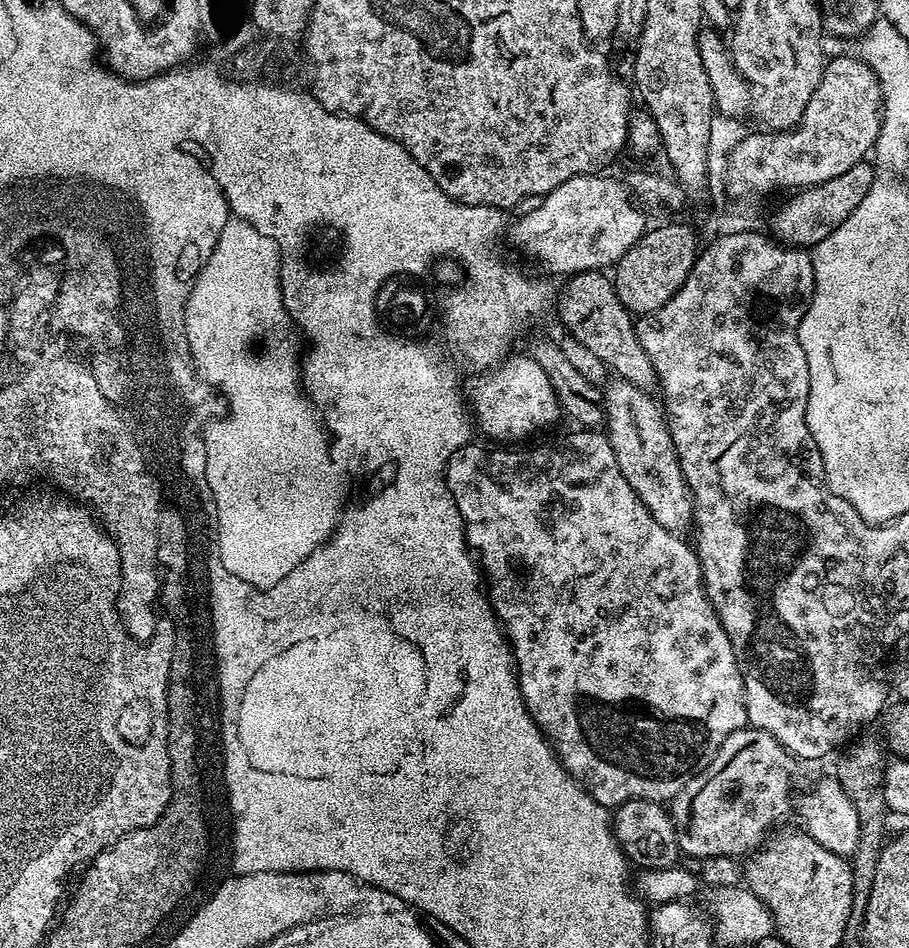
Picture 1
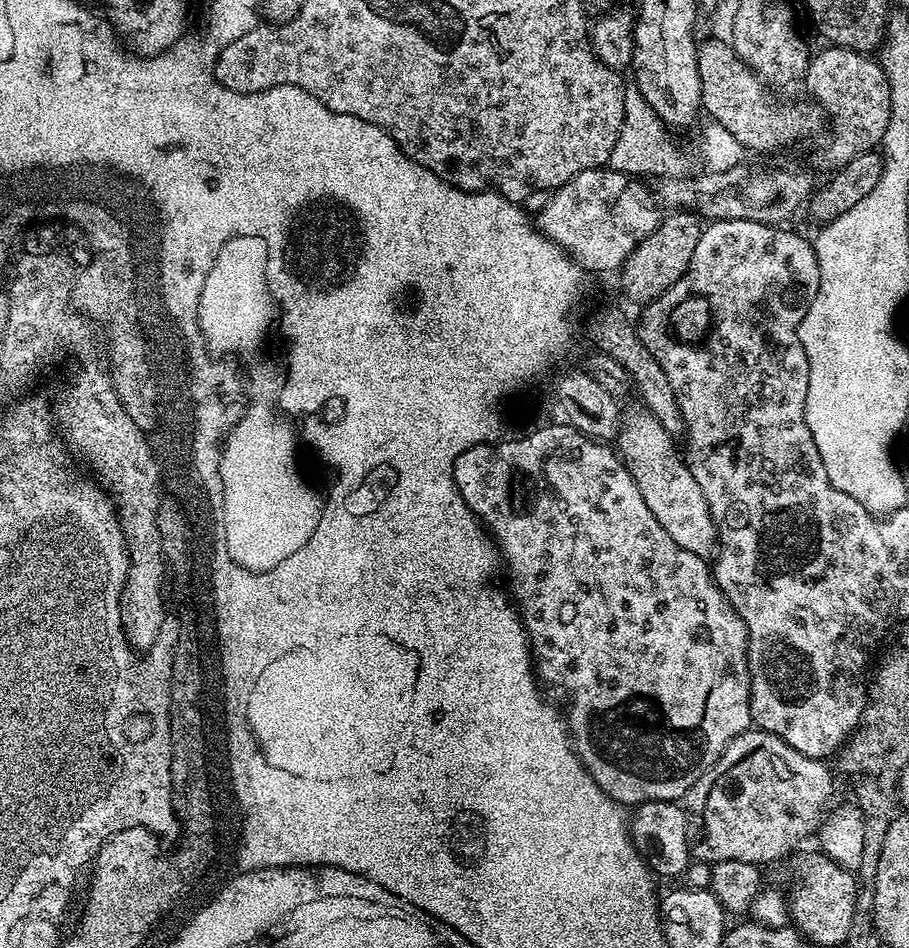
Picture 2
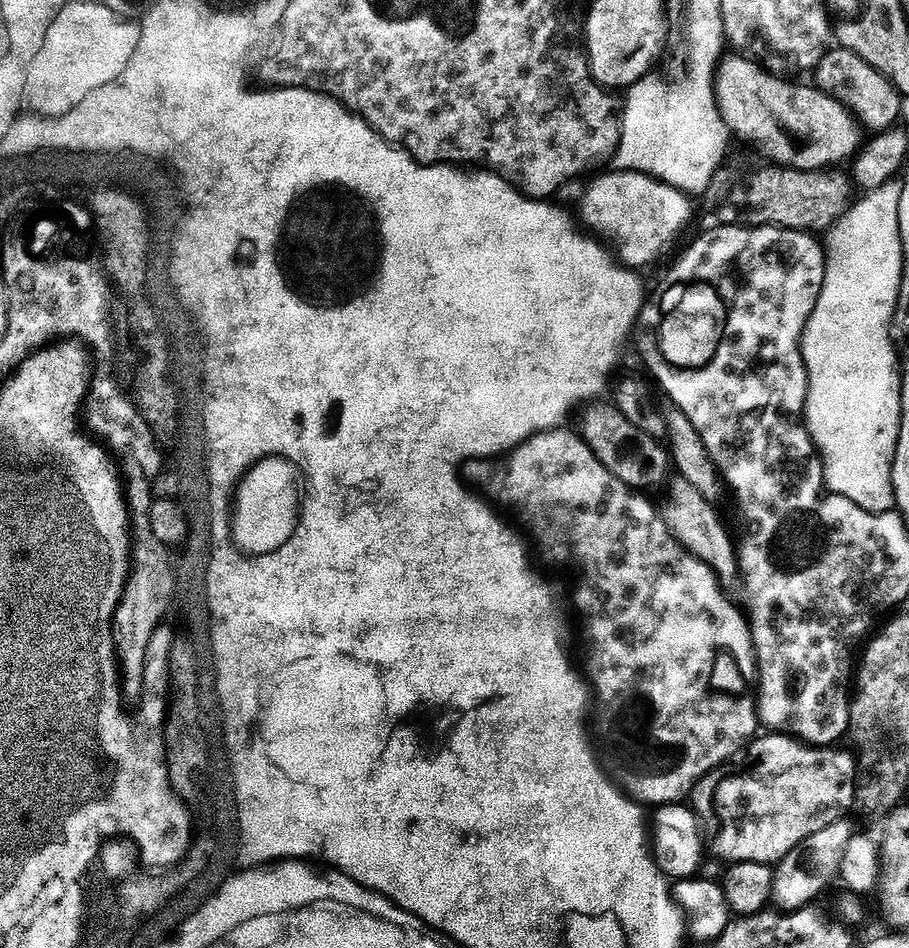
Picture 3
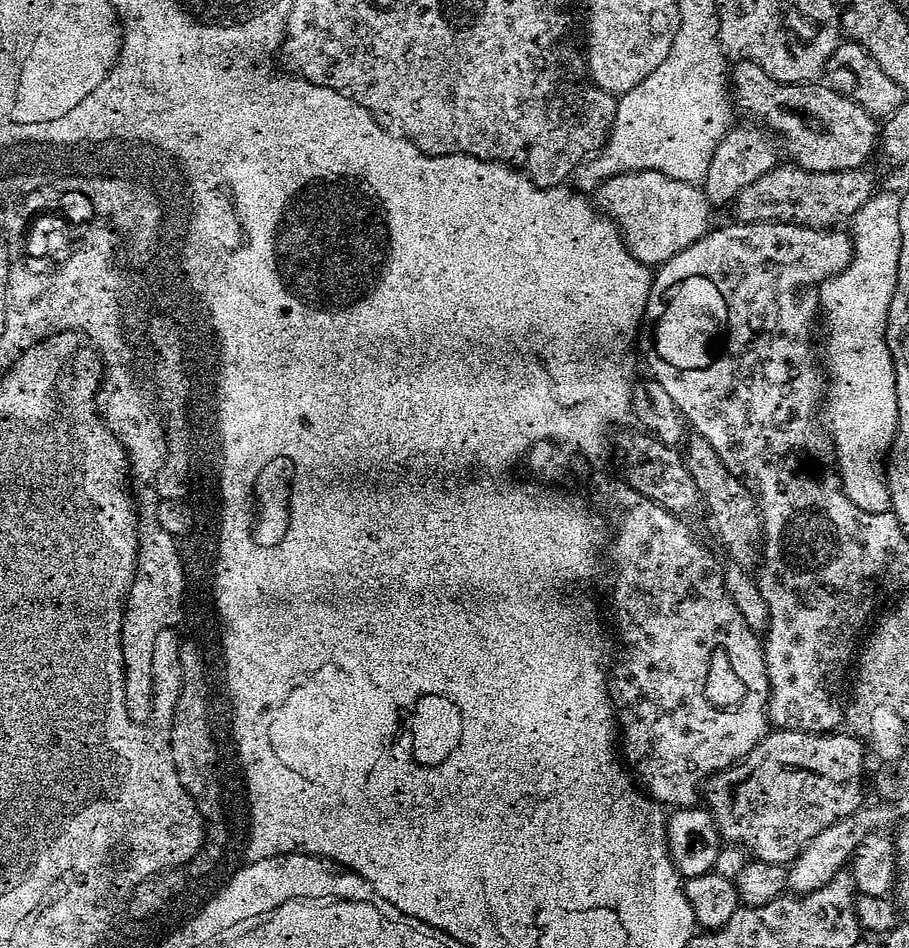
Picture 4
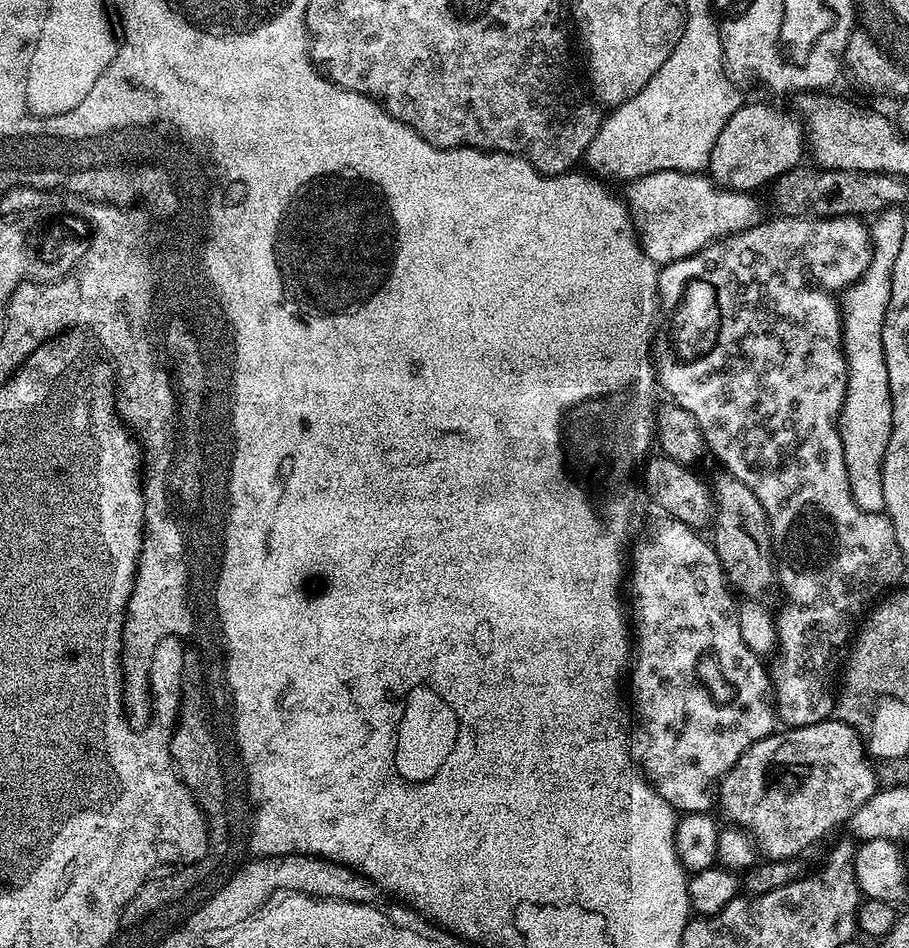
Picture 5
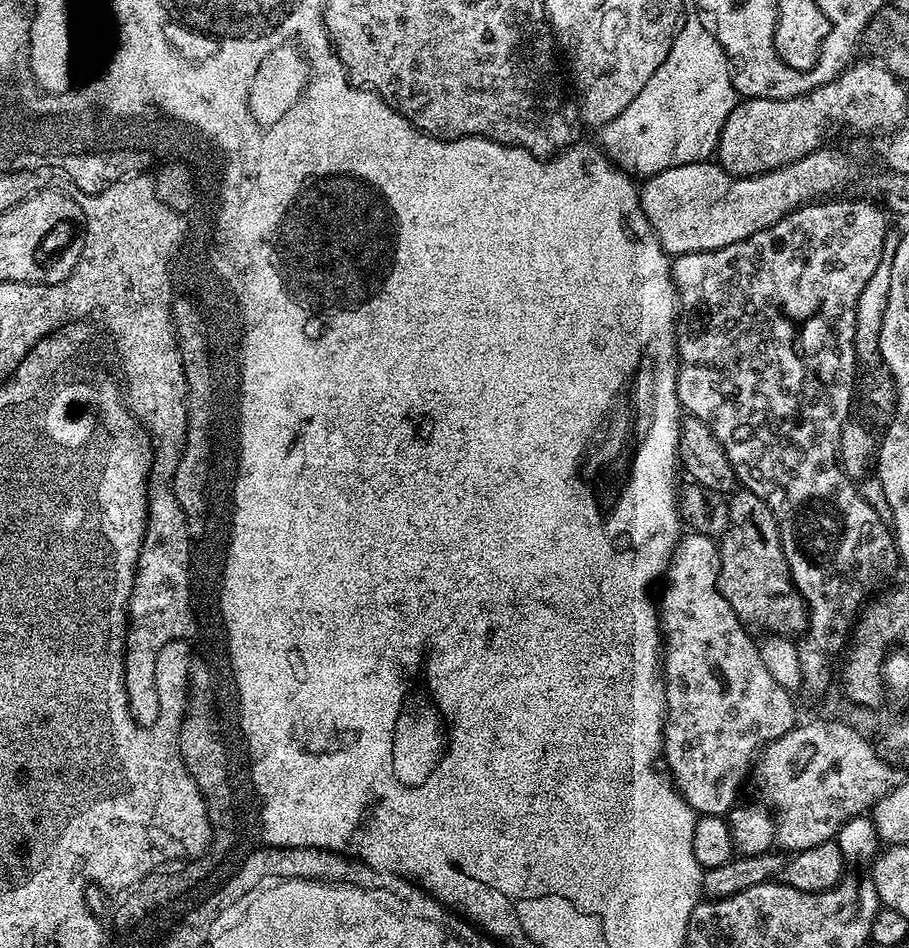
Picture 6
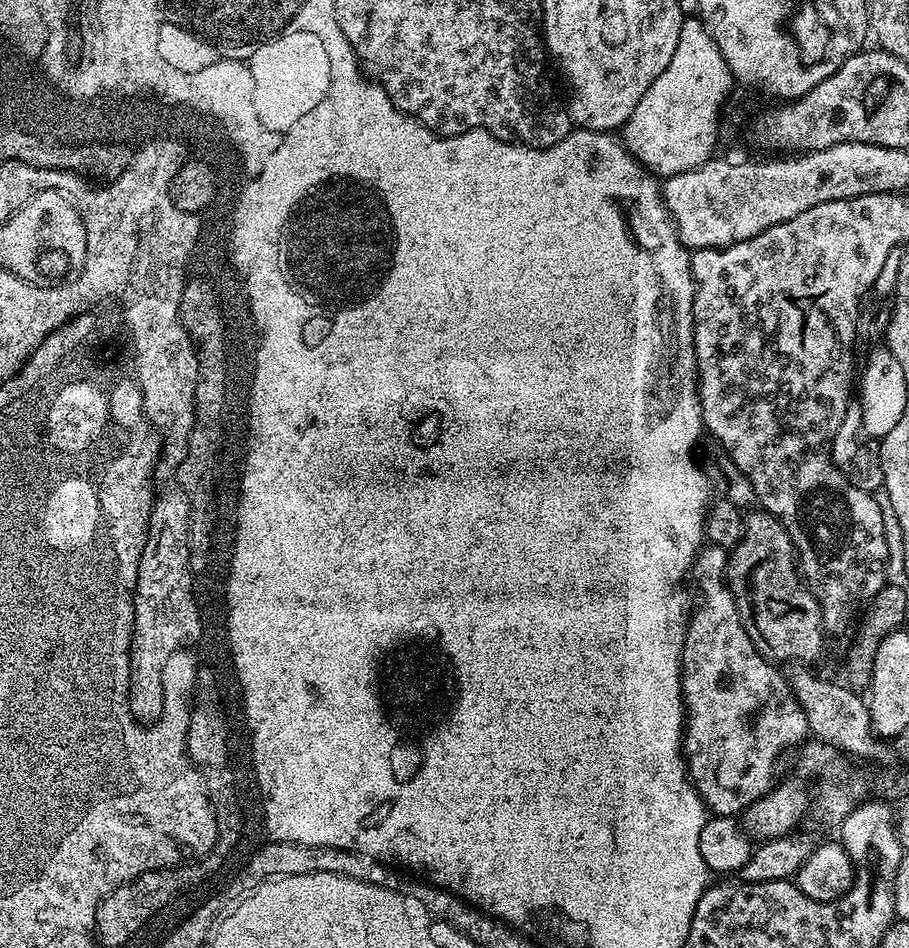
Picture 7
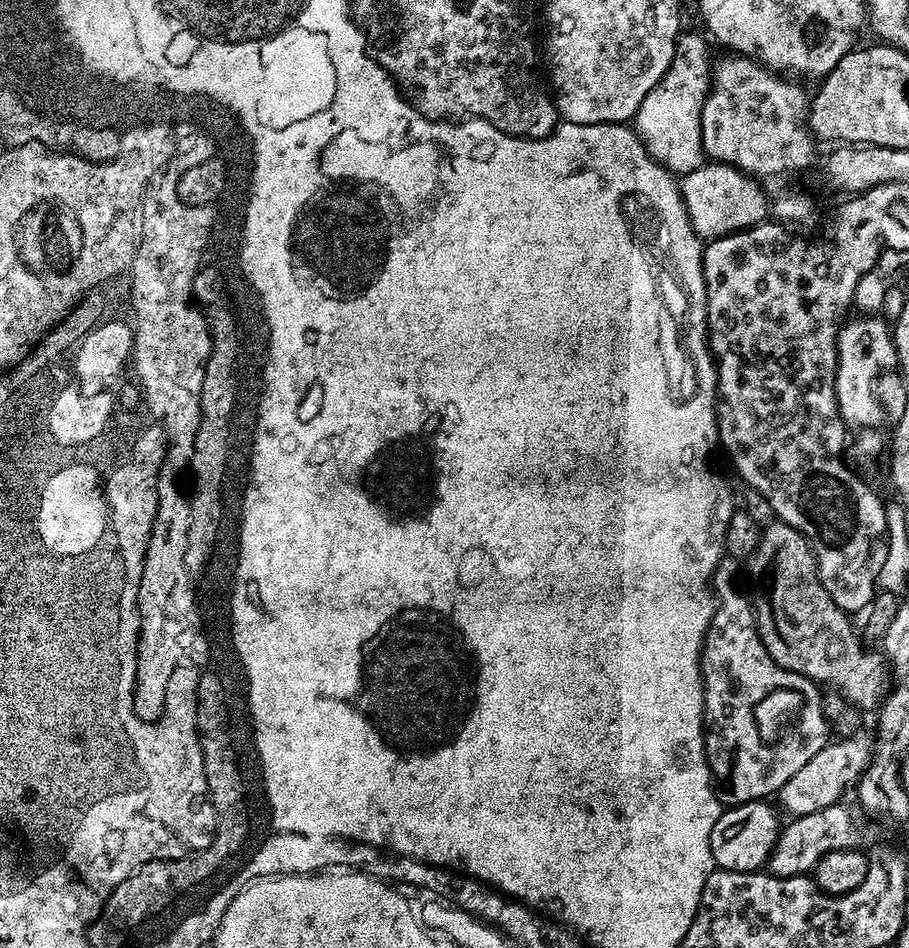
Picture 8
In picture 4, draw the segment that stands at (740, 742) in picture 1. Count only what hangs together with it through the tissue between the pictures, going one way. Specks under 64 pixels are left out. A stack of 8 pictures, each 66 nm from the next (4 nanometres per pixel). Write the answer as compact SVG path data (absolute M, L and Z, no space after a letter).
M772 730L759 740L745 756L723 772L709 776L702 788L706 807L712 813L721 841L739 845L755 859L789 865L826 826L852 815L865 803L866 773L864 746L844 730L835 732L785 732Z

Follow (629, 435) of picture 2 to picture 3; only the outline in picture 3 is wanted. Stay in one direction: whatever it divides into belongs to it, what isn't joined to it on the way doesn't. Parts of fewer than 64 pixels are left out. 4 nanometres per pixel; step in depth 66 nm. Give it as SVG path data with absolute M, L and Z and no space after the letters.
M676 478L668 488L668 497L662 504L662 515L664 525L672 532L672 537L676 539L684 549L690 554L697 556L702 562L706 562L712 567L721 581L736 580L738 576L738 552L732 548L732 540L728 537L728 532L724 529L722 521L716 517L713 501L706 499L690 482Z

